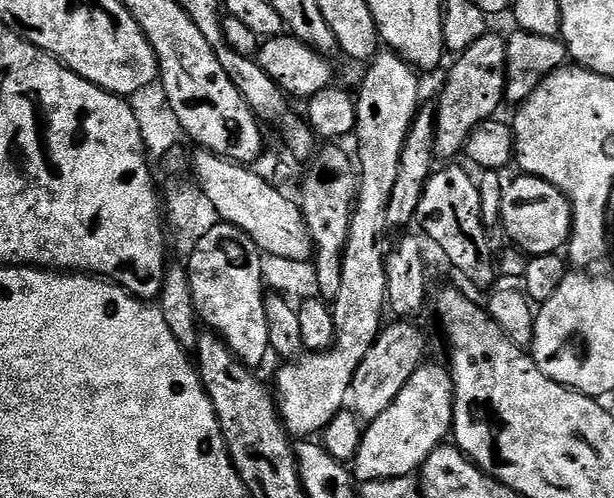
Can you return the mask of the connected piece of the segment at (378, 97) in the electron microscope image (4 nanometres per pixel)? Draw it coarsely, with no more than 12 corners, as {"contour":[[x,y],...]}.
{"contour":[[366,65],[358,197],[333,301],[335,342],[273,381],[288,433],[322,433],[384,327],[387,207],[420,73]]}

